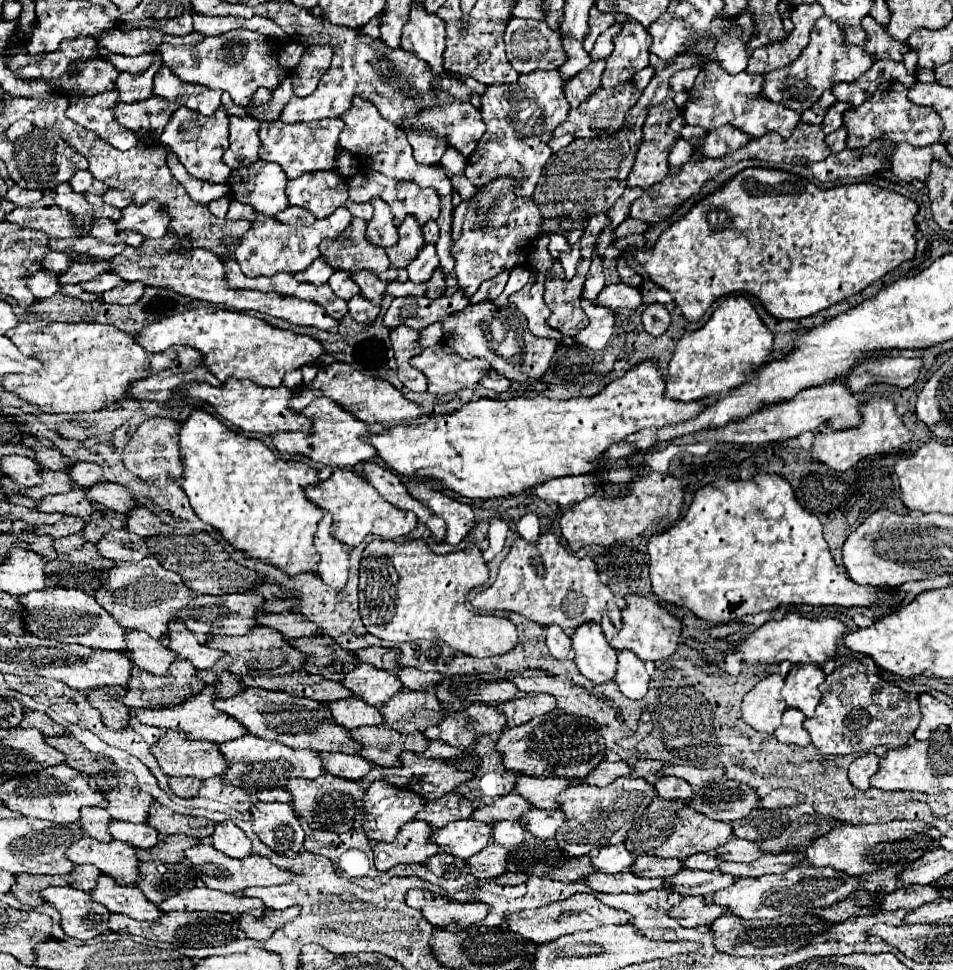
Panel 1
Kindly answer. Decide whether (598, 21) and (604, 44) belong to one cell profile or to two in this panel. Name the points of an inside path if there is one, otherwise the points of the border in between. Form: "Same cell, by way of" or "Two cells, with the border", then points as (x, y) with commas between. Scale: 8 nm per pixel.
Two cells, with the border (590, 53), (593, 51), (597, 38), (603, 32), (606, 32), (611, 26), (613, 26), (613, 24), (624, 23)

